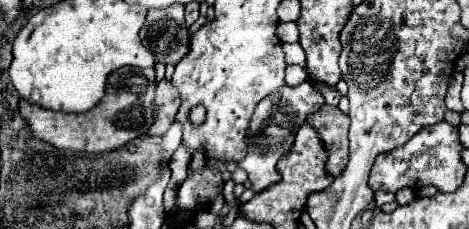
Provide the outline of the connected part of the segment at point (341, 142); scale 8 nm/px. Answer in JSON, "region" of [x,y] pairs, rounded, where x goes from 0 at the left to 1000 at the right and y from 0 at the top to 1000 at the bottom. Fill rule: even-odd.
{"region":[[[691,454],[678,498],[661,498],[652,515],[652,541],[661,541],[678,603],[687,611],[699,699],[695,699],[695,751],[716,777],[729,760],[742,707],[742,507],[721,472]]]}

